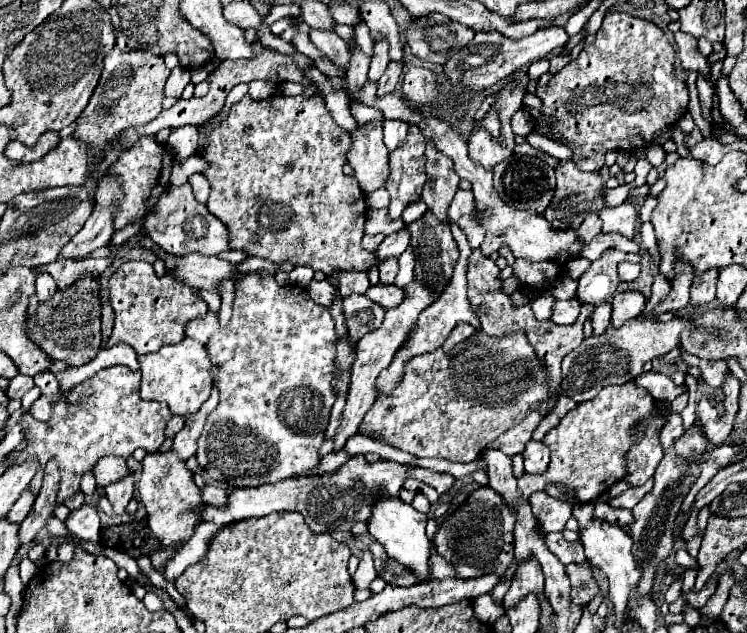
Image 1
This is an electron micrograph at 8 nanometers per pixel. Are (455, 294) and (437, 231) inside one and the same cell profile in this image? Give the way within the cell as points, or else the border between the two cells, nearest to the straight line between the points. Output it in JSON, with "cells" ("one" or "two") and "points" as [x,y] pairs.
{"cells":"two","points":[[439,294],[446,290],[446,287],[449,285],[459,257],[459,249],[451,232],[451,224]]}

